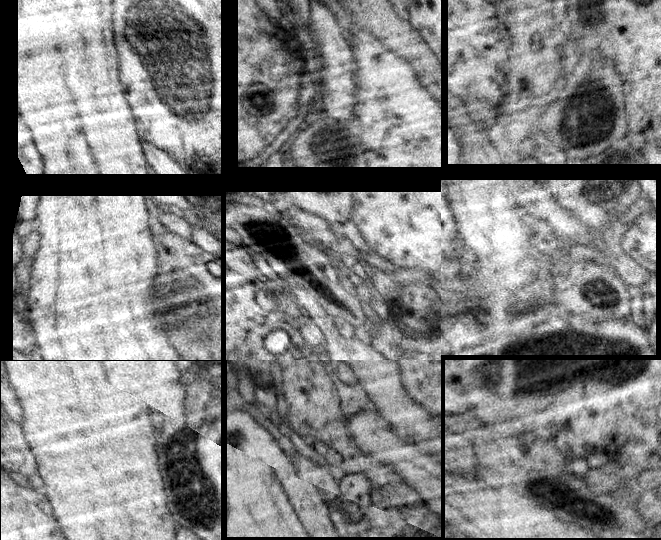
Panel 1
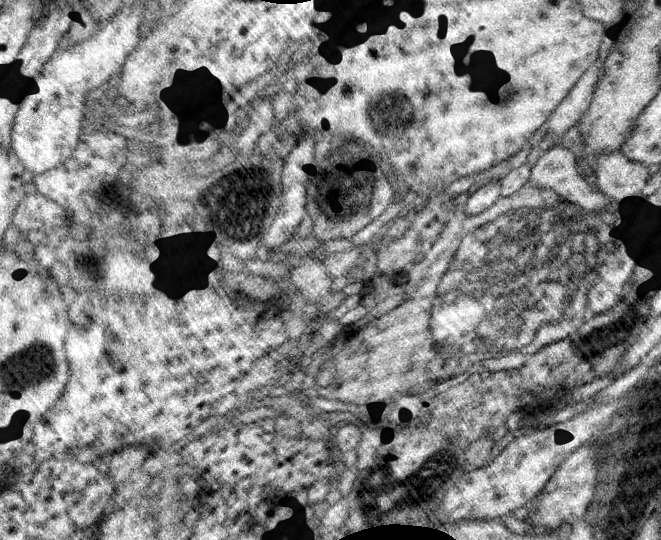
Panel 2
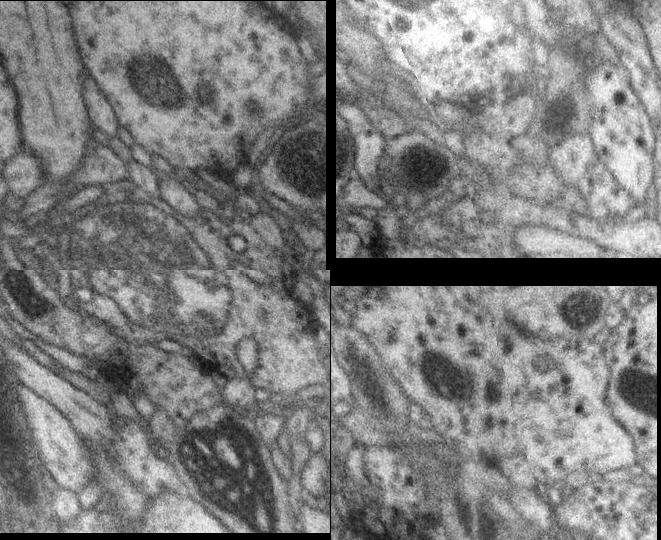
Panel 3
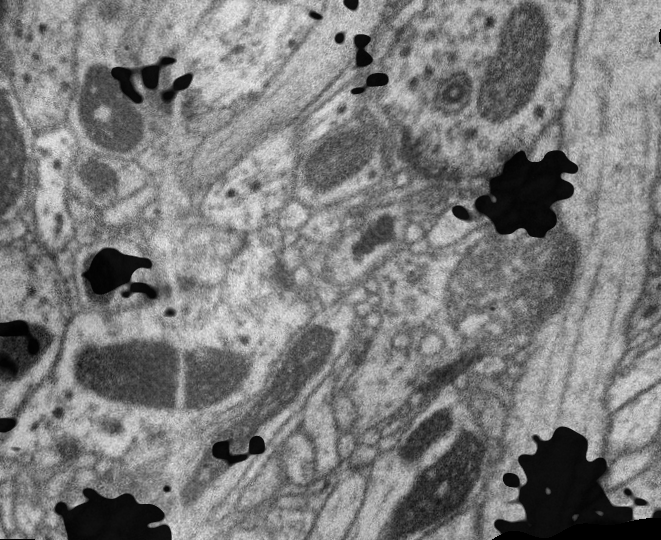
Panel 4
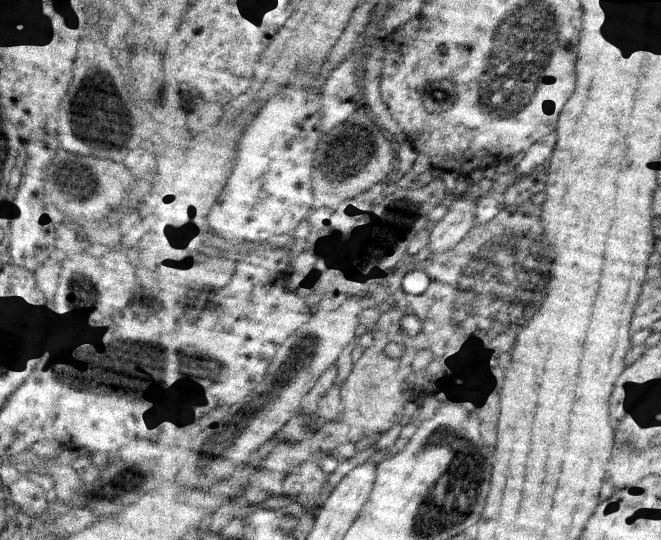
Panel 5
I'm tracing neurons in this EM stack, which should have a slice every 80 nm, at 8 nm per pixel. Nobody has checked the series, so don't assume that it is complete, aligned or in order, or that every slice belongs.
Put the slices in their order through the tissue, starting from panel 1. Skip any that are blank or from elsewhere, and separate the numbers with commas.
1, 5, 4, 3, 2

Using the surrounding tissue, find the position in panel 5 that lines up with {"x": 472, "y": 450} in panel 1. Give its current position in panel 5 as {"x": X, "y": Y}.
{"x": 198, "y": 443}

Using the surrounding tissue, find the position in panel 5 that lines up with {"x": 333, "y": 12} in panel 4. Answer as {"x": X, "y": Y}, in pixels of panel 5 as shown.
{"x": 312, "y": 7}

